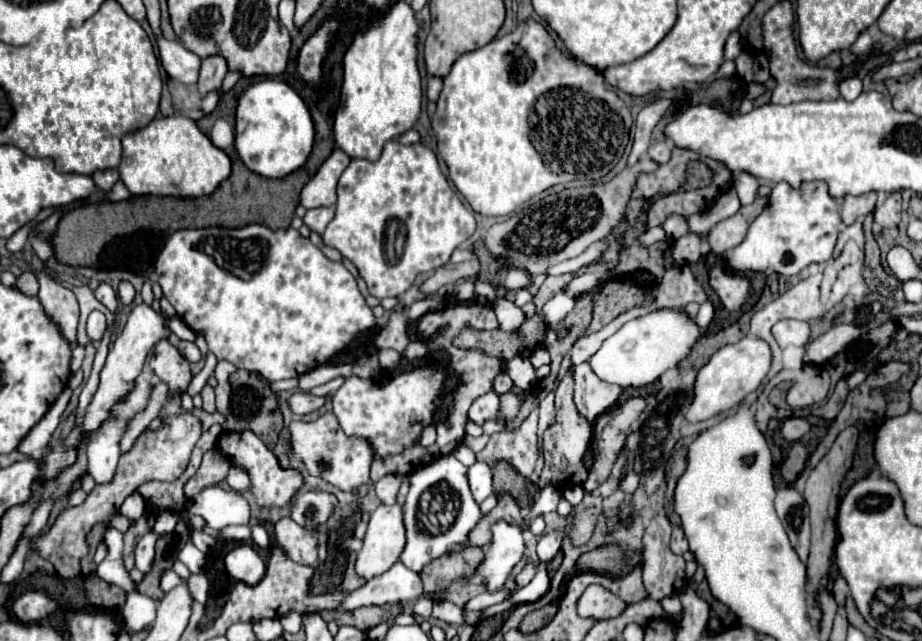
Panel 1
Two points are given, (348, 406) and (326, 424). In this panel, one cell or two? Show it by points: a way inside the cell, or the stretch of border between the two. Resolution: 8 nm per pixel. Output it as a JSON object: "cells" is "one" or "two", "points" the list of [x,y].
{"cells":"two","points":[[333,411],[346,435],[363,437],[372,444],[375,458]]}

